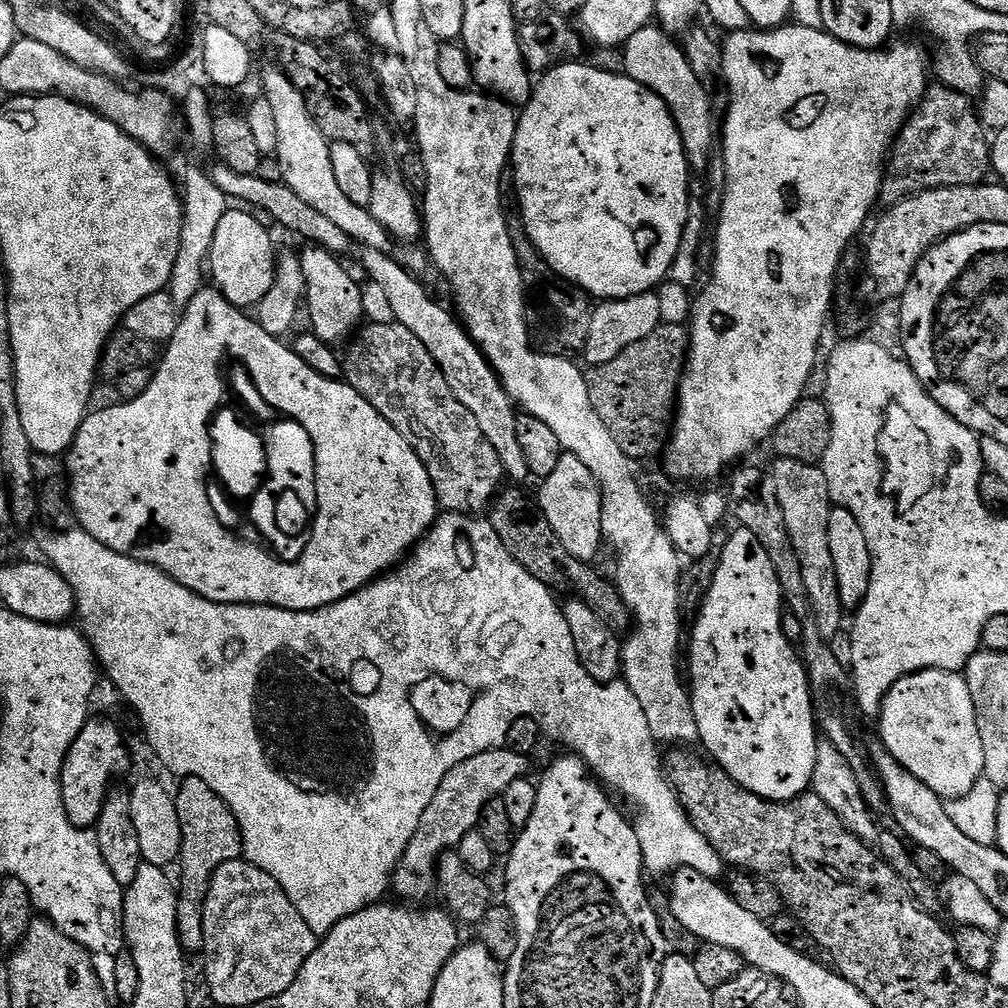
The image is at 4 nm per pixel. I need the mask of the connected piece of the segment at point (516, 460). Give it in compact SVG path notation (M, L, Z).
M373 248L362 252L362 264L369 275L369 281L385 291L389 297L390 307L395 316L395 323L404 325L430 351L437 366L442 370L446 384L454 393L454 398L474 414L478 426L497 451L503 464L505 475L514 482L529 479L531 472L526 466L522 446L518 443L517 418L518 410L508 392L501 386L500 380L493 371L483 352L473 343L461 323L456 322L451 314L440 306L402 264L389 253L382 253Z

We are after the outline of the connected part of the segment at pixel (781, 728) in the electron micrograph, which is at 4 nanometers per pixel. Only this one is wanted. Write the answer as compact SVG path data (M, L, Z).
M737 527L736 533L724 544L724 549L718 552L720 561L714 574L714 582L710 590L702 597L704 604L700 608L700 617L696 620L696 629L692 632L692 680L690 676L690 691L692 693L692 705L694 706L694 718L700 735L699 743L709 752L707 755L719 767L724 769L734 782L738 782L741 788L747 792L758 794L764 800L793 800L805 795L812 787L812 775L814 774L814 762L816 761L816 746L818 743L818 721L816 712L812 708L812 686L808 683L808 671L804 668L801 653L786 640L782 630L782 597L778 586L778 574L774 574L774 566L762 547L762 542L750 534L750 530Z

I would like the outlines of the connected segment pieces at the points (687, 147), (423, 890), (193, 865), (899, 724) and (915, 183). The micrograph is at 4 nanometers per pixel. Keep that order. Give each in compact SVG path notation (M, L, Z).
M649 26L638 30L634 38L627 40L622 46L624 54L623 75L634 82L646 86L658 98L666 102L670 114L680 131L684 153L688 155L689 165L701 170L709 167L713 159L712 147L718 144L718 124L712 121L712 100L708 97L705 81L694 74L690 62L686 58L683 47L676 44L671 35L659 26Z
M491 748L482 754L474 754L474 758L466 758L466 762L458 762L446 778L442 778L442 786L438 786L438 794L434 794L430 806L426 806L426 814L422 814L422 822L418 822L418 830L414 830L414 838L410 838L410 846L402 854L395 872L392 873L391 891L396 891L395 899L407 902L412 906L420 906L437 891L436 865L443 852L459 849L462 838L466 834L477 831L480 823L480 812L486 802L503 797L506 786L515 780L523 780L528 773L529 757L522 752L514 752L511 748Z
M185 776L179 781L179 784L180 789L175 789L174 792L176 809L178 810L178 822L182 826L182 846L180 847L180 858L178 861L180 884L178 880L176 929L178 930L180 946L185 953L192 954L192 952L196 952L196 954L200 954L204 950L204 903L208 897L210 882L214 878L218 866L243 857L244 843L242 842L240 827L230 810L230 806L226 802L222 802L222 798L218 798L218 794L214 794L214 790L210 790L210 786L206 786L206 782L202 782L202 778Z
M931 668L925 672L903 676L901 680L894 682L894 686L886 694L878 723L881 736L879 739L884 749L902 767L910 770L910 774L914 774L918 782L930 786L930 790L934 790L934 794L938 794L941 800L960 800L966 794L970 794L970 790L974 790L976 783L984 776L984 751L974 710L974 698L970 694L968 681L960 672L943 672Z
M932 86L924 93L923 100L912 109L912 114L904 124L904 129L896 137L896 143L886 161L884 181L880 187L880 200L891 206L900 203L907 196L917 196L931 188L953 188L954 186L974 186L989 179L992 167L992 145L977 109L972 109L973 101L945 86Z

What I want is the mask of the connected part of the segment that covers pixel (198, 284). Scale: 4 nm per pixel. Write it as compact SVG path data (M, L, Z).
M192 168L184 176L184 188L182 184L182 203L184 205L184 225L180 235L180 249L178 258L174 262L170 291L172 301L177 306L183 306L198 294L206 284L206 261L212 254L214 242L214 230L218 230L218 222L230 210L230 201L227 196L214 186L211 175L200 168Z

